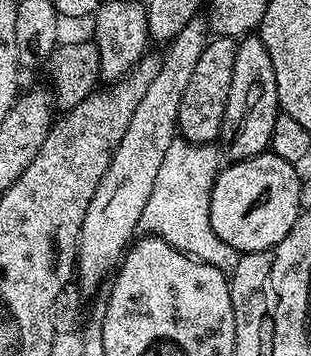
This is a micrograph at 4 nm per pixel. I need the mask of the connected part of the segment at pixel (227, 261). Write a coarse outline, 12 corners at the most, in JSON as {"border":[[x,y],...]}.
{"border":[[175,137],[140,227],[229,273],[210,224],[214,143]]}

